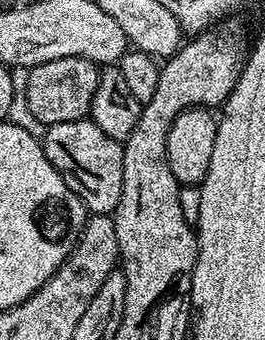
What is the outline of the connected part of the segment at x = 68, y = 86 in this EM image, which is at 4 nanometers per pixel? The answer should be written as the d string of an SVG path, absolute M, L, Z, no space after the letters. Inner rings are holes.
M68 56L60 60L48 60L39 66L29 67L26 78L26 110L42 122L43 127L64 124L68 120L87 117L92 104L94 89L98 86L100 67L87 58Z

